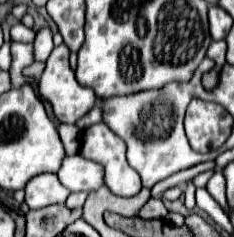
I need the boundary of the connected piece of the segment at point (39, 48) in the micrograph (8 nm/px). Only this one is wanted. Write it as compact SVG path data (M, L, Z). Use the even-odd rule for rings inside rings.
M49 28L37 30L37 38L33 42L34 46L34 60L46 62L52 50L54 49L53 33Z

